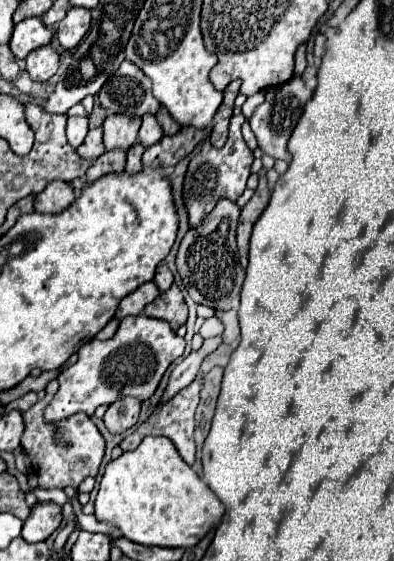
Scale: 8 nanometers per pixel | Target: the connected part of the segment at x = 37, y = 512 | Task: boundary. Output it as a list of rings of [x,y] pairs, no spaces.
[[[36,503],[30,511],[30,517],[24,521],[22,539],[28,543],[46,541],[62,521],[62,507],[56,503]]]

